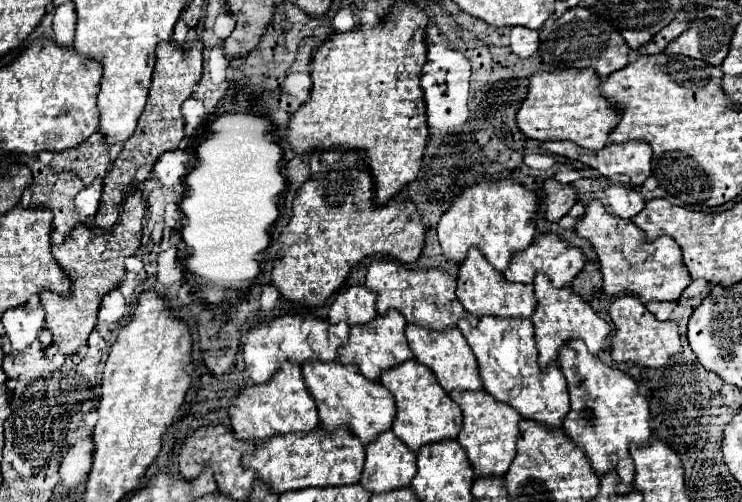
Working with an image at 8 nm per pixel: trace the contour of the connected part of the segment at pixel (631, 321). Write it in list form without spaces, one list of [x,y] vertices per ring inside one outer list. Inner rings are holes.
[[[618,296],[610,310],[608,310],[614,326],[616,326],[616,334],[612,338],[612,346],[610,346],[610,354],[616,362],[636,362],[640,366],[648,366],[648,368],[656,368],[666,364],[674,354],[680,352],[680,336],[678,336],[678,324],[676,322],[660,322],[654,318],[652,312],[648,312],[648,308],[644,306],[644,302],[638,296]]]

